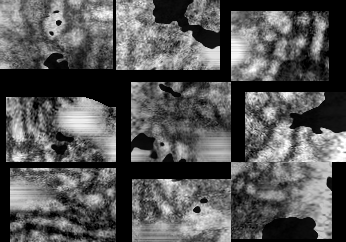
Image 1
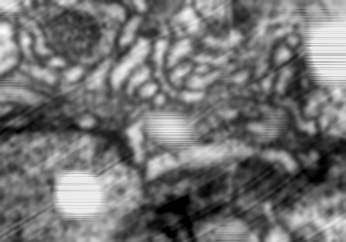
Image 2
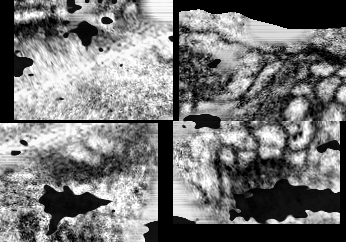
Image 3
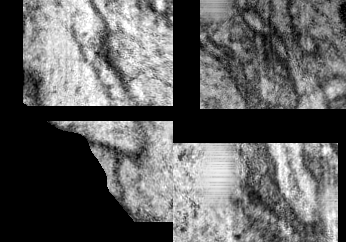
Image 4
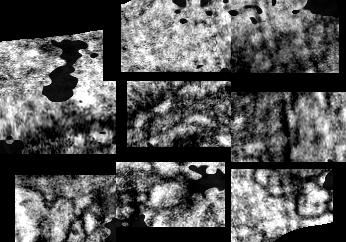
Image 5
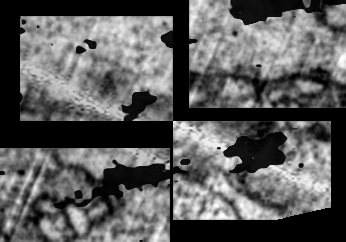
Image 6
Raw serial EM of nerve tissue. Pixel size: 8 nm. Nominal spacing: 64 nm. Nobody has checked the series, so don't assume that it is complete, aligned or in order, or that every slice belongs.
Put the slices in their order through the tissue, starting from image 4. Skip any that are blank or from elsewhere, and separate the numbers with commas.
4, 6, 5, 3, 2, 1

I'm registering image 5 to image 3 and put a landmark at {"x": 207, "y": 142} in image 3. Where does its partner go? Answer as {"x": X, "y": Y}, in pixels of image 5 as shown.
{"x": 259, "y": 199}

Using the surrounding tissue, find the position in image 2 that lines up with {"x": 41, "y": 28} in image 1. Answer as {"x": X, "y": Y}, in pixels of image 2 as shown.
{"x": 274, "y": 218}

